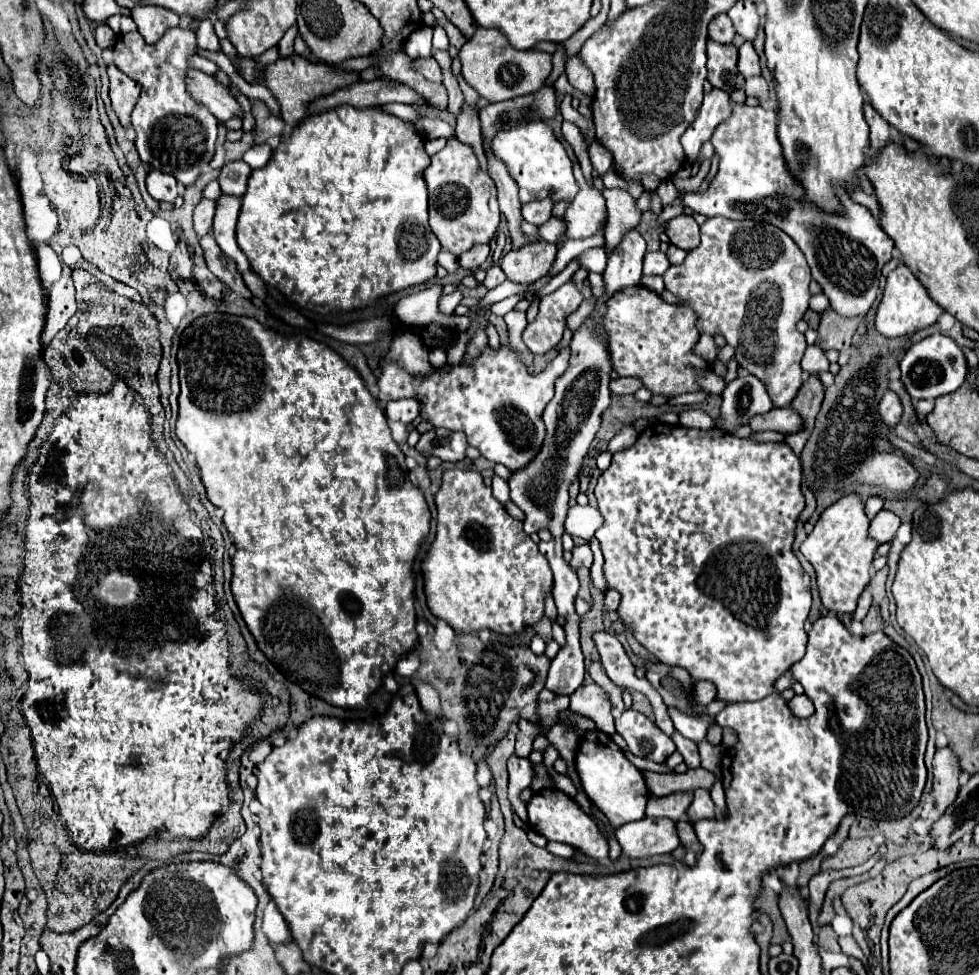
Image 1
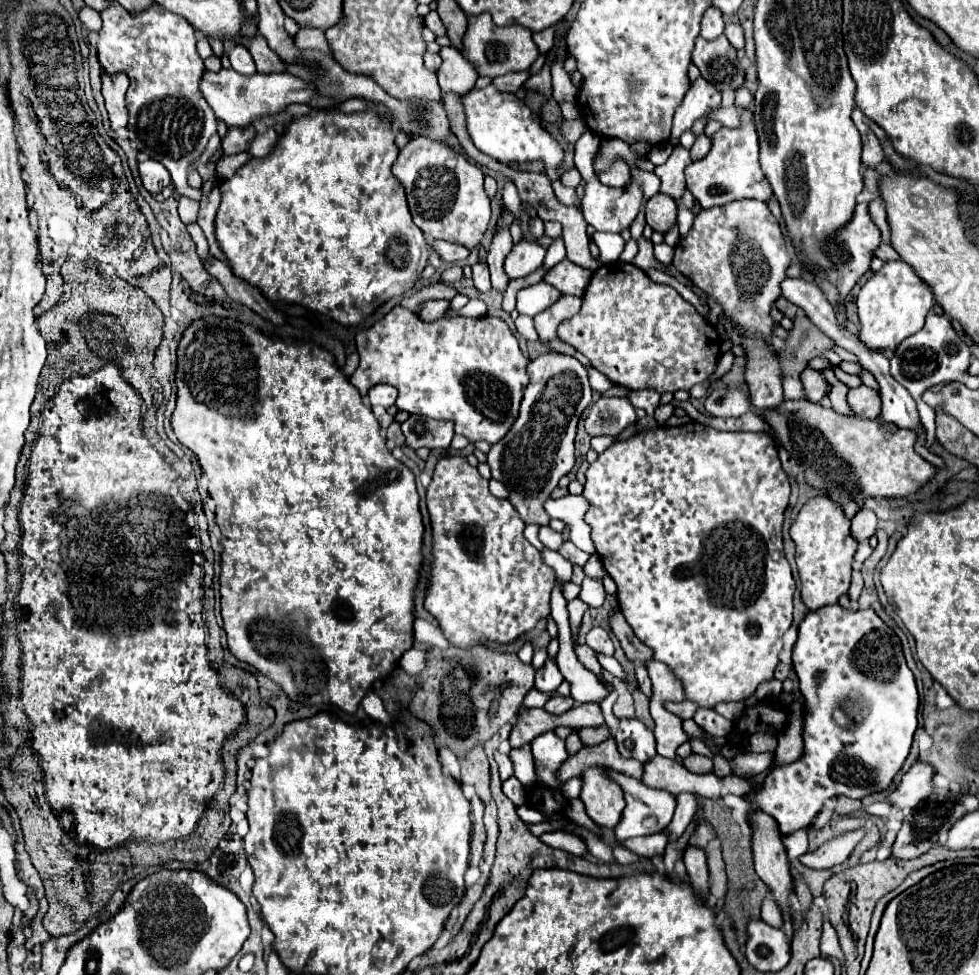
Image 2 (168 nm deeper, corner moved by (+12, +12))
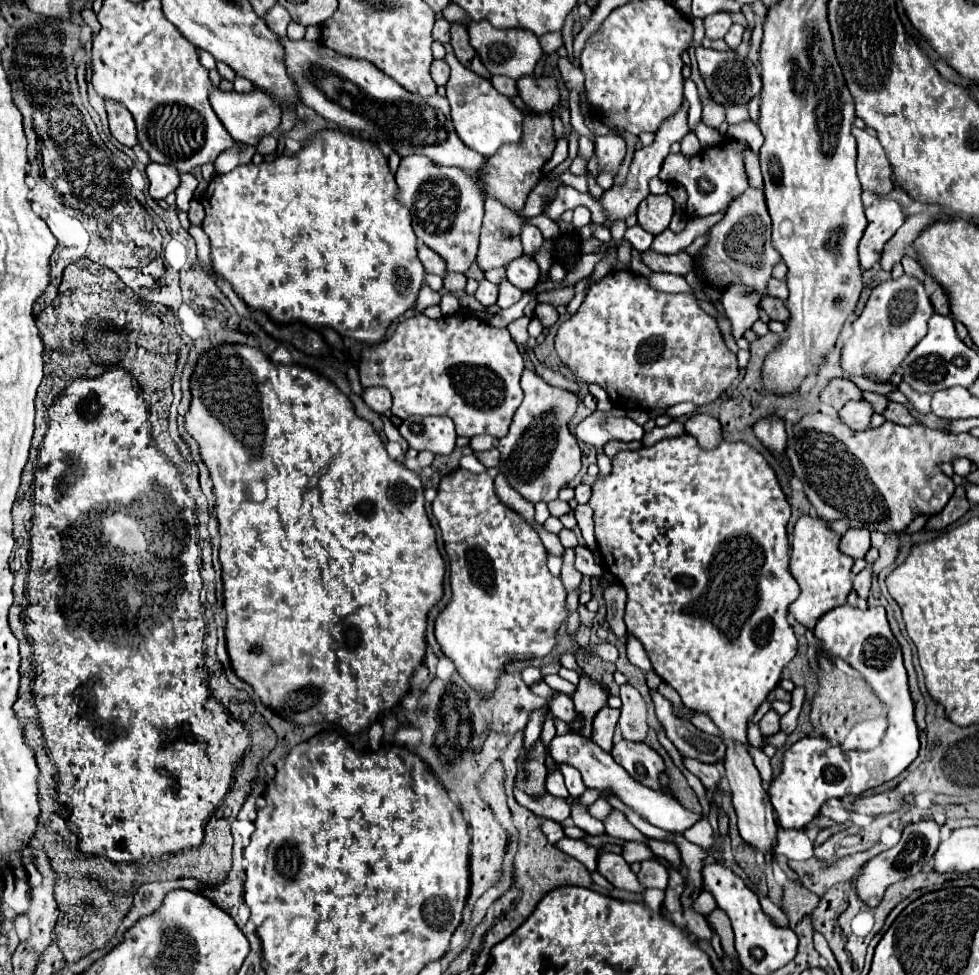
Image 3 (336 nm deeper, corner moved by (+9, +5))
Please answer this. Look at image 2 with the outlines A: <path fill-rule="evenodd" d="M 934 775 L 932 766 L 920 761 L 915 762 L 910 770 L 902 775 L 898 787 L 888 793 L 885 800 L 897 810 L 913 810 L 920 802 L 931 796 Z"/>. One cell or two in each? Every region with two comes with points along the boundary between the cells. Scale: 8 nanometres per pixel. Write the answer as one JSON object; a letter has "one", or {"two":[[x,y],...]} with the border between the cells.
{"A":"one"}

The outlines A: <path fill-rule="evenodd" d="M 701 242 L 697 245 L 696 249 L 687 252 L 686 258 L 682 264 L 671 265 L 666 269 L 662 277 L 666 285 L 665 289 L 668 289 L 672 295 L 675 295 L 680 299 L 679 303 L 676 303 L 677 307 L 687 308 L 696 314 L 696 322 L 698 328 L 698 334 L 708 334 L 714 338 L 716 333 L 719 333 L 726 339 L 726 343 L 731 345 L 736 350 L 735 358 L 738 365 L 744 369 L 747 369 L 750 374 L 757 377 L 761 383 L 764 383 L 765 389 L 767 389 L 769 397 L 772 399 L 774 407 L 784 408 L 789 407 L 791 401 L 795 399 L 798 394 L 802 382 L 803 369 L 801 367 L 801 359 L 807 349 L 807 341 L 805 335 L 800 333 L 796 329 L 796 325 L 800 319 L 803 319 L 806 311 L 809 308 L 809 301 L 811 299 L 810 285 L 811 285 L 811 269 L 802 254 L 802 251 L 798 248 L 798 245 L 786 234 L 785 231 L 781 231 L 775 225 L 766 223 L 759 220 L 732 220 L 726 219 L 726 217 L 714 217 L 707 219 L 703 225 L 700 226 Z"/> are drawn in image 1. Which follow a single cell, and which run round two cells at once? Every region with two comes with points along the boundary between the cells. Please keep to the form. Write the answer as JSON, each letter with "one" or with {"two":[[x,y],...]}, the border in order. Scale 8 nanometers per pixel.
{"A":"one"}

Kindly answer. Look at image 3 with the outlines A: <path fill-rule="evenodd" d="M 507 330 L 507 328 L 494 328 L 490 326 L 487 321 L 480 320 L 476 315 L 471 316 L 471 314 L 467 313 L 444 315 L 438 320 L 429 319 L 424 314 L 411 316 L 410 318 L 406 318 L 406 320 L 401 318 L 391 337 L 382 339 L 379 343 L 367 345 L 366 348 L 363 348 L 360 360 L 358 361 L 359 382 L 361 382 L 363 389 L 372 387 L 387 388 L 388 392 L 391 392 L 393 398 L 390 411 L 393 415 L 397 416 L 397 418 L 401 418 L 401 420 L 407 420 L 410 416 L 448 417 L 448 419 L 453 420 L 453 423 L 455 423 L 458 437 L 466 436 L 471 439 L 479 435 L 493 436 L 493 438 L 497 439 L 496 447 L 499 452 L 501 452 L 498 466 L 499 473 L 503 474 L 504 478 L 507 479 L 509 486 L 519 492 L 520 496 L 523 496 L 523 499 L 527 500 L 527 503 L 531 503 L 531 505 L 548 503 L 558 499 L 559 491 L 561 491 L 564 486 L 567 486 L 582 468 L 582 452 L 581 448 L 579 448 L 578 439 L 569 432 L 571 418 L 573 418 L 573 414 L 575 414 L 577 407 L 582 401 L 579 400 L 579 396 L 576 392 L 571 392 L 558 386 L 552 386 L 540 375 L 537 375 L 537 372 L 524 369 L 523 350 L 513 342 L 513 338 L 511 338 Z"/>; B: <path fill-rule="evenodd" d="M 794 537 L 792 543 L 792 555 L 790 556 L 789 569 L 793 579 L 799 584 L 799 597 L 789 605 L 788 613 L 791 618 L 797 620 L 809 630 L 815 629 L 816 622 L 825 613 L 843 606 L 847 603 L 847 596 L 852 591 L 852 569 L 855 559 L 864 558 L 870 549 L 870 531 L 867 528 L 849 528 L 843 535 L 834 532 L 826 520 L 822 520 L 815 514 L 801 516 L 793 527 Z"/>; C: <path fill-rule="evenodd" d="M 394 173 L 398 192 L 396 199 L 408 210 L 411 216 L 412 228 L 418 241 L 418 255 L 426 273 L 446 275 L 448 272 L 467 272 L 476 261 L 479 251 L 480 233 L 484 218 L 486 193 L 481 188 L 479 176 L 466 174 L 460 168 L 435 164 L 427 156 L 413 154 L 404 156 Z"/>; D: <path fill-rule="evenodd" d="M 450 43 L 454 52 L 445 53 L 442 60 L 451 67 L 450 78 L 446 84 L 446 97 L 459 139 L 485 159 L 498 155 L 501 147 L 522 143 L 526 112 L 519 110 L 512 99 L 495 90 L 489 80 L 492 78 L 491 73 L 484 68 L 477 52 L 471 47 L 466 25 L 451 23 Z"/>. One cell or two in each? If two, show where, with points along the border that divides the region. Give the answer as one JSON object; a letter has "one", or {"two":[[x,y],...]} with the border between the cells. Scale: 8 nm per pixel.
{"A":{"two":[[524,369],[519,378],[522,399],[511,418],[507,433],[497,440]]},"B":{"two":[[842,535],[838,547],[854,559]]},"C":{"two":[[418,243],[422,242],[433,249],[446,263],[447,270]]},"D":{"two":[[454,52],[454,56],[462,65],[488,79]]}}

